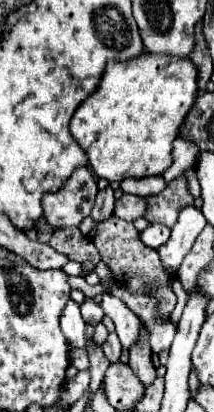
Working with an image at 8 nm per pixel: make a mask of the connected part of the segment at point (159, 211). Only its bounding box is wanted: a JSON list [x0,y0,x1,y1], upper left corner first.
[144,175,194,227]

